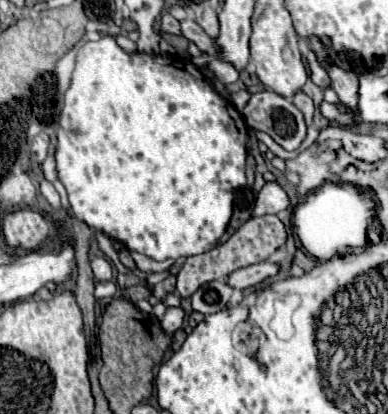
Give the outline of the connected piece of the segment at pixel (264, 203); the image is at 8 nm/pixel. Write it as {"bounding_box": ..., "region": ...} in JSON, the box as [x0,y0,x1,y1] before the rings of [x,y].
{"bounding_box":[253,182,289,216],"region":[[[267,182],[263,190],[259,192],[253,208],[253,216],[265,216],[265,214],[277,214],[289,206],[287,192],[277,182]]]}

